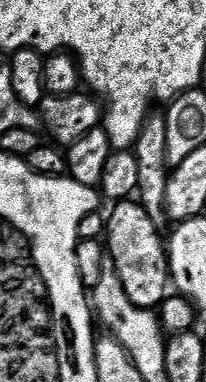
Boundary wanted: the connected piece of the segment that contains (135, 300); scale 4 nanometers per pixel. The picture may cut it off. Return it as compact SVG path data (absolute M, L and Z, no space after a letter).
M118 201L113 204L113 207L114 212L111 213L110 219L108 215L104 223L104 239L108 244L108 255L112 260L112 265L124 285L124 293L128 293L128 301L132 301L132 305L147 309L161 308L162 303L168 297L168 292L171 290L172 280L168 247L164 242L164 235L158 232L160 230L159 224L154 223L141 202Z

